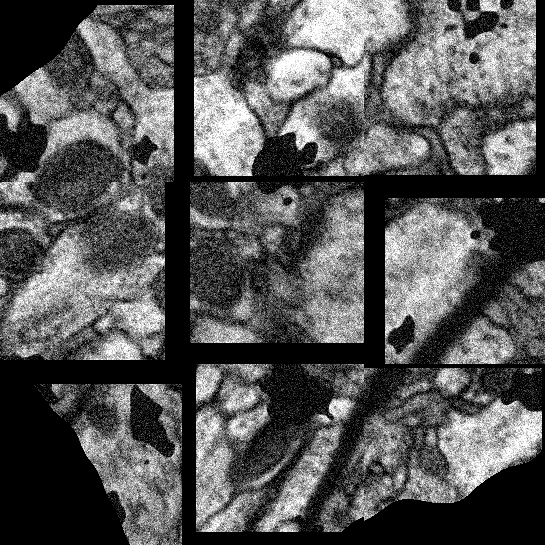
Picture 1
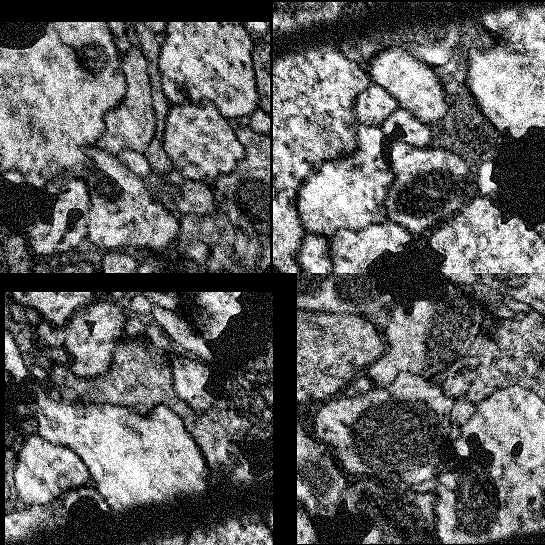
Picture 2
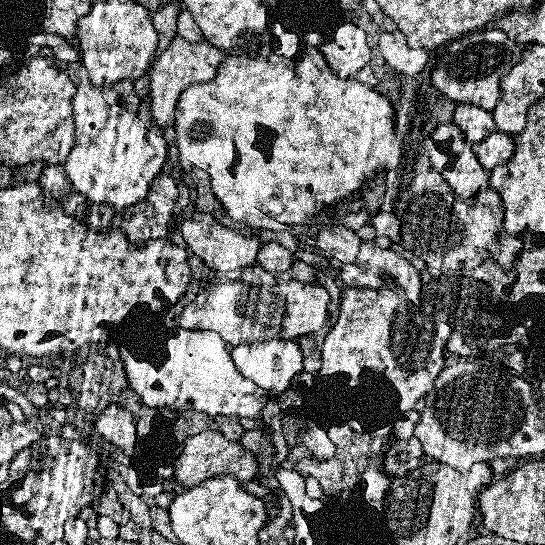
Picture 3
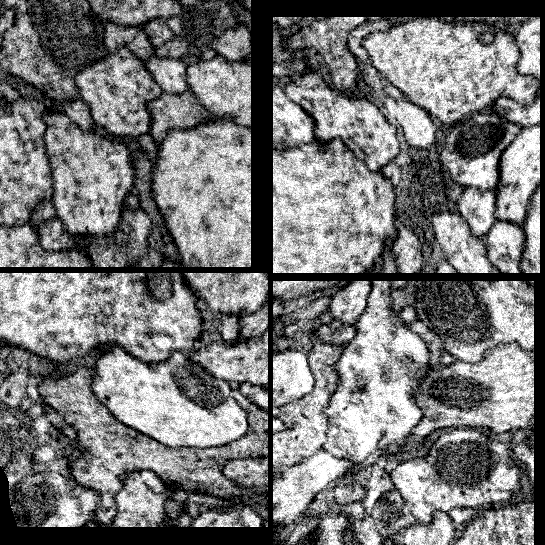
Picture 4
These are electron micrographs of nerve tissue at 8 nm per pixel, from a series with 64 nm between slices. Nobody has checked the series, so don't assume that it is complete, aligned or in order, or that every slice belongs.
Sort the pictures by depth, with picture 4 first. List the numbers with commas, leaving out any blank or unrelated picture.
4, 1, 3, 2

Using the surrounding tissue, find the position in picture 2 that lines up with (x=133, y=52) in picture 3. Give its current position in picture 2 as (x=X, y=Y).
(x=182, y=133)

